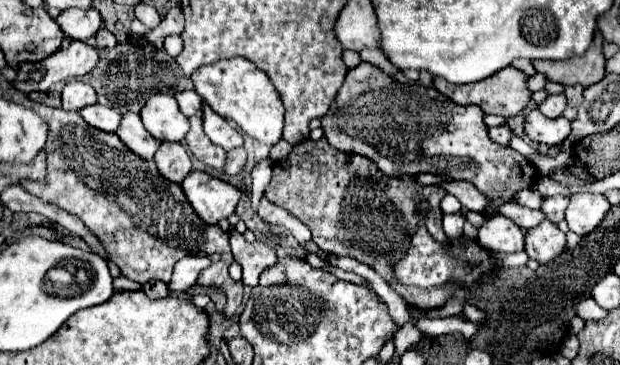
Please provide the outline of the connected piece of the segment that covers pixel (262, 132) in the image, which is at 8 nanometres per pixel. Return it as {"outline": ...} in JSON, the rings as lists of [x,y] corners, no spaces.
{"outline":[[[234,57],[228,61],[218,61],[214,65],[202,65],[202,69],[196,69],[192,73],[192,83],[204,103],[208,103],[224,119],[234,121],[240,131],[248,133],[258,143],[276,145],[282,139],[284,105],[266,73],[262,73],[254,63],[242,57]]]}

